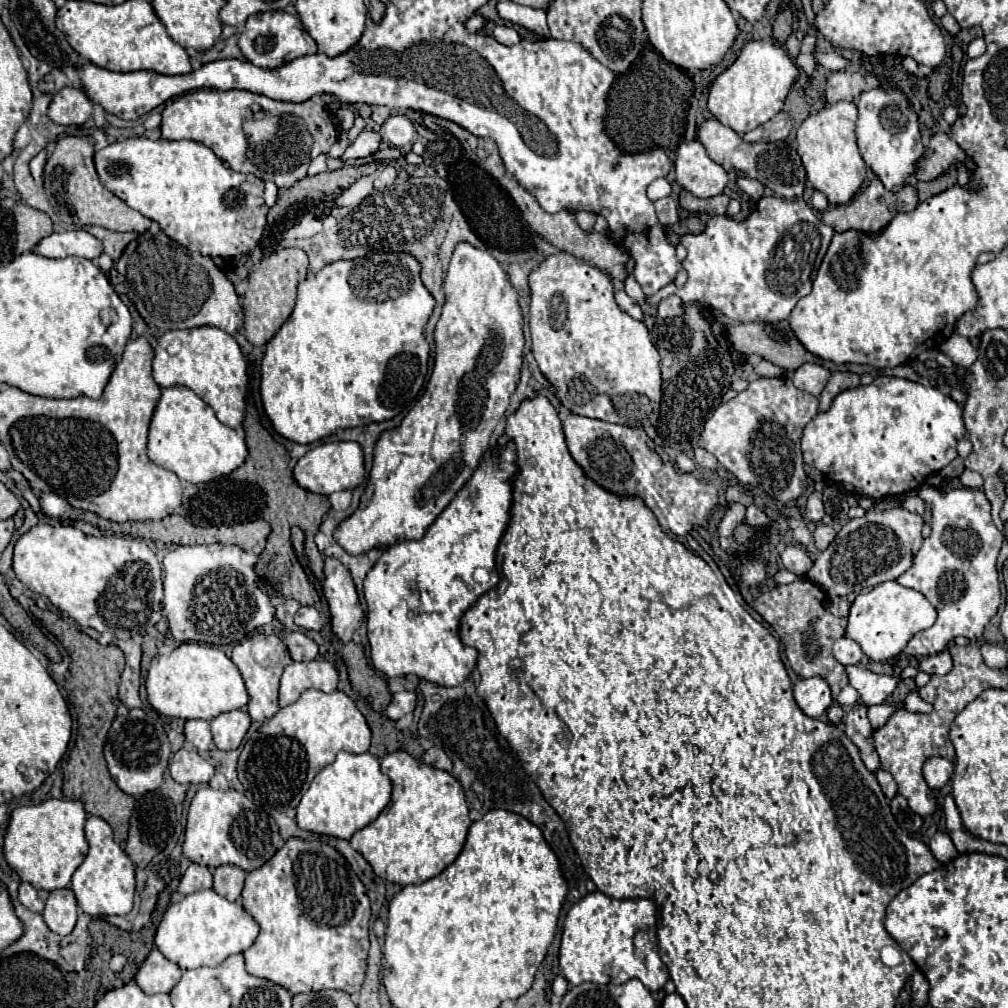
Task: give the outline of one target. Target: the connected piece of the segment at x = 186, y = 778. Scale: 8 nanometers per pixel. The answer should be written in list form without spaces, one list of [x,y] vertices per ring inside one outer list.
[[[181,748],[169,762],[169,770],[179,784],[205,784],[213,778],[213,764],[197,754],[197,750]]]

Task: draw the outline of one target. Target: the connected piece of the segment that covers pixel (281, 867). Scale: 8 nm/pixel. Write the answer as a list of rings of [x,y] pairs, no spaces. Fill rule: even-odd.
[[[287,840],[267,864],[247,874],[241,904],[259,924],[257,940],[243,952],[249,974],[271,980],[291,994],[319,992],[323,988],[343,990],[347,994],[357,994],[361,990],[367,968],[371,906],[365,886],[335,848],[319,840]]]

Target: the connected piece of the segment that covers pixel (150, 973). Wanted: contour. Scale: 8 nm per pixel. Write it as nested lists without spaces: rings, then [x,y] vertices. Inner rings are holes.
[[[157,948],[151,950],[147,960],[139,966],[135,974],[135,982],[141,986],[145,994],[161,994],[169,992],[181,978],[181,968],[169,962]]]

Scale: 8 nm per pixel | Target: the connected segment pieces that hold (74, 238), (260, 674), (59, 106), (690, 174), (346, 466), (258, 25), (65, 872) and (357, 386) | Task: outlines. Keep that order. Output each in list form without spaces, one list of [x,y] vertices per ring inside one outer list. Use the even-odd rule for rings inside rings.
[[[71,230],[71,232],[53,232],[37,246],[33,252],[45,256],[45,258],[67,258],[67,256],[79,256],[79,258],[97,258],[101,254],[101,242],[91,236],[85,230]]]
[[[261,632],[253,634],[251,638],[247,638],[245,642],[239,642],[233,646],[231,650],[231,660],[235,662],[235,666],[239,668],[243,680],[247,682],[247,692],[249,692],[249,704],[247,704],[247,712],[253,720],[267,720],[271,716],[275,716],[279,712],[279,704],[277,704],[277,690],[279,690],[279,678],[283,674],[285,664],[289,664],[289,652],[287,646],[283,644],[283,640],[277,634],[265,636]]]
[[[61,88],[49,108],[47,108],[47,116],[55,122],[55,124],[85,124],[89,120],[93,112],[93,102],[85,96],[83,90],[79,88]]]
[[[699,140],[683,142],[677,148],[675,178],[683,190],[689,190],[697,198],[717,196],[729,182],[725,168],[707,156]]]
[[[327,442],[313,450],[309,450],[305,456],[299,458],[299,462],[293,468],[295,482],[315,494],[329,496],[339,490],[353,490],[363,482],[365,468],[363,468],[363,450],[357,442]]]
[[[283,10],[261,12],[261,14],[249,16],[247,28],[239,36],[239,48],[251,64],[261,66],[261,68],[279,68],[279,66],[283,66],[299,56],[307,56],[307,54],[317,52],[315,40],[307,34],[301,20],[297,16],[283,12]]]
[[[51,798],[37,806],[15,808],[3,838],[3,854],[7,864],[23,882],[33,884],[39,890],[51,892],[69,886],[73,872],[79,868],[89,848],[83,832],[85,820],[87,814],[79,800]]]
[[[385,252],[369,254],[365,258],[333,262],[333,264],[327,264],[317,274],[309,274],[303,282],[299,282],[297,304],[295,304],[293,314],[279,328],[279,332],[267,342],[265,356],[261,360],[259,394],[263,400],[263,410],[265,410],[267,418],[271,420],[275,432],[297,444],[311,444],[315,440],[335,434],[335,430],[339,430],[339,428],[355,428],[355,426],[363,426],[363,424],[371,424],[371,422],[383,422],[383,420],[391,420],[393,416],[405,412],[415,402],[415,398],[423,386],[425,374],[427,374],[429,344],[425,342],[423,328],[433,312],[433,306],[435,306],[435,300],[427,292],[427,288],[423,286],[421,278],[419,278],[419,262],[409,254],[385,254]]]

